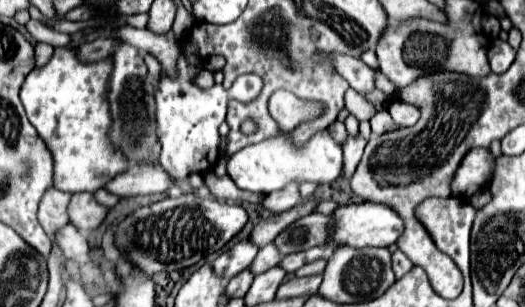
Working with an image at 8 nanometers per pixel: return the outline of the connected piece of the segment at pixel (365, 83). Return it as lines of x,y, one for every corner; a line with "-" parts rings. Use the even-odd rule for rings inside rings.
333,56
333,66
339,70
339,74
351,84
351,88
359,94
367,94
375,90
375,70
369,68
359,58
349,56

